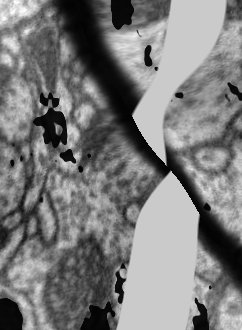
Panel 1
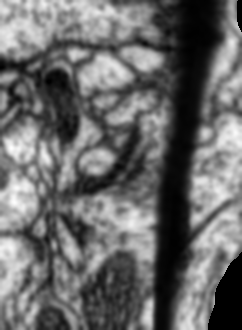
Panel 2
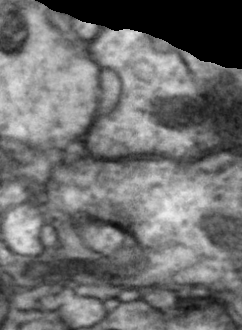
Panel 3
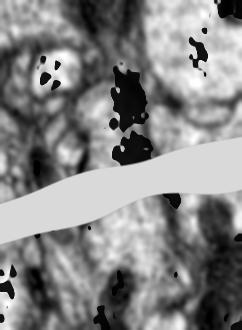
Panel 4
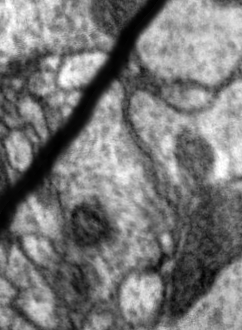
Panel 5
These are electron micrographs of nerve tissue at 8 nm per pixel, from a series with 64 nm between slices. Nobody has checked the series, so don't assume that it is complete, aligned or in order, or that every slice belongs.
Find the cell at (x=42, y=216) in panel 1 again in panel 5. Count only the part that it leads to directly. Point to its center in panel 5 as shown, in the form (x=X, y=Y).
(x=37, y=248)

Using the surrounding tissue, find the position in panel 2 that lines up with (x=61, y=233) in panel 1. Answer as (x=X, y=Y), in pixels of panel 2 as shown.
(x=84, y=250)

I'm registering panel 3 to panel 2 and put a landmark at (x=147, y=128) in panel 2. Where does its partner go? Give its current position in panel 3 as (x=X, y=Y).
(x=78, y=205)

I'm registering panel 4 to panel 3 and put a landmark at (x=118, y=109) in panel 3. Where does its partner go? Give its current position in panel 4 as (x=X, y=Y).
(x=197, y=127)

